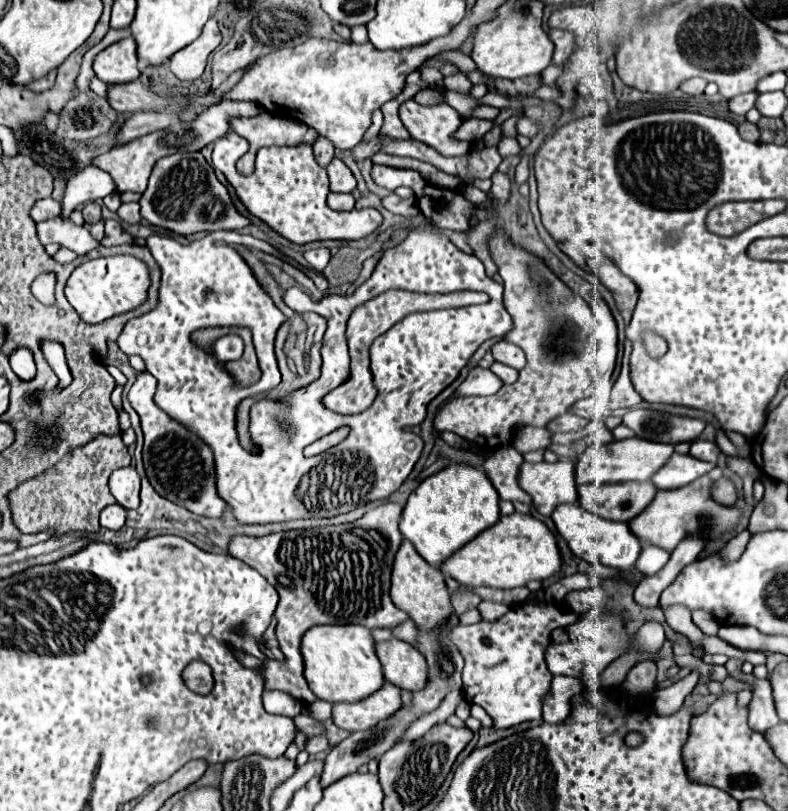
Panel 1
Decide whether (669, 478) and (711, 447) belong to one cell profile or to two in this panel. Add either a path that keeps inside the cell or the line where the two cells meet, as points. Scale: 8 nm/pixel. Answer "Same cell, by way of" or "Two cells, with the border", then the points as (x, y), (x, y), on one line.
Two cells, with the border (689, 454), (693, 456), (693, 458), (698, 458), (699, 460), (704, 460), (705, 462), (712, 462), (713, 464), (717, 464)

